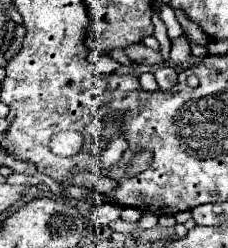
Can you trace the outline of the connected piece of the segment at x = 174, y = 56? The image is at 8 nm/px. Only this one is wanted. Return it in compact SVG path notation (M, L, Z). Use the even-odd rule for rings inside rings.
M180 36L180 38L174 38L172 40L172 52L170 52L170 62L174 66L182 66L188 62L188 58L192 56L192 50L190 50L190 42L188 38Z

